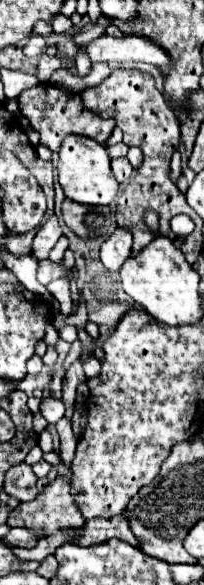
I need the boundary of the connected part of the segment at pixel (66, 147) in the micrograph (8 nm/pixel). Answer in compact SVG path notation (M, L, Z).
M67 136L61 142L59 164L57 164L59 184L65 196L79 204L93 204L93 206L109 204L119 192L119 182L115 180L109 162L111 158L103 144L97 144L95 140L89 140L85 136Z

